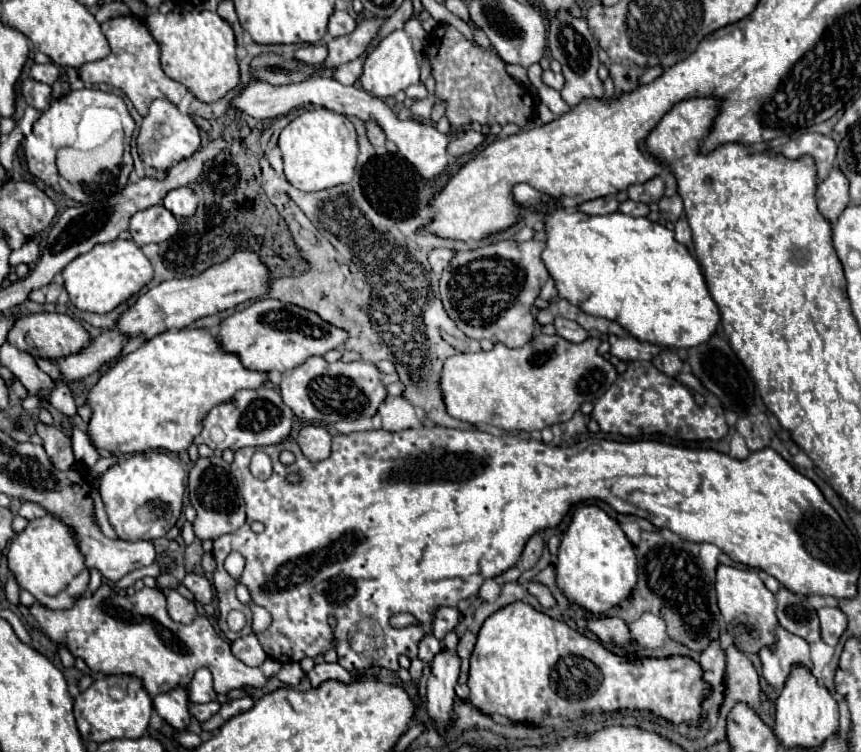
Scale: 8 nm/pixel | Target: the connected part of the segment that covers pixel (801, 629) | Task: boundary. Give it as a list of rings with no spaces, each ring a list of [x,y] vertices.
[[[781,588],[777,592],[777,604],[777,618],[785,630],[795,636],[801,636],[809,644],[821,640],[817,610],[807,602],[805,596]]]

